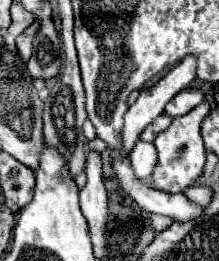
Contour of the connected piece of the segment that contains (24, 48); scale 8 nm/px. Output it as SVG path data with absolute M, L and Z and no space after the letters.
M32 23L32 25L30 25L26 31L22 31L22 35L18 35L18 39L16 39L16 47L18 47L18 53L22 55L24 63L28 63L28 59L30 59L30 55L32 55L32 39L34 39L36 31L38 31L38 23Z

